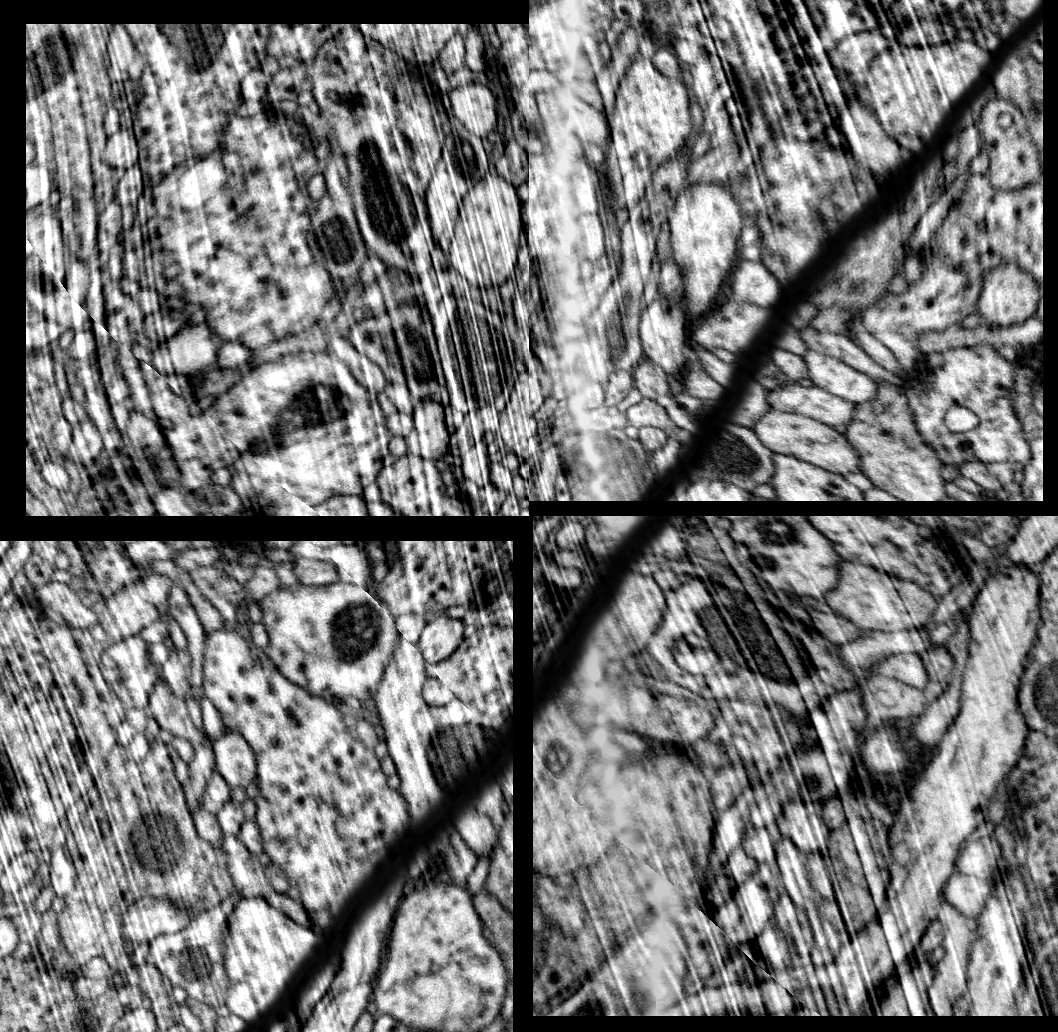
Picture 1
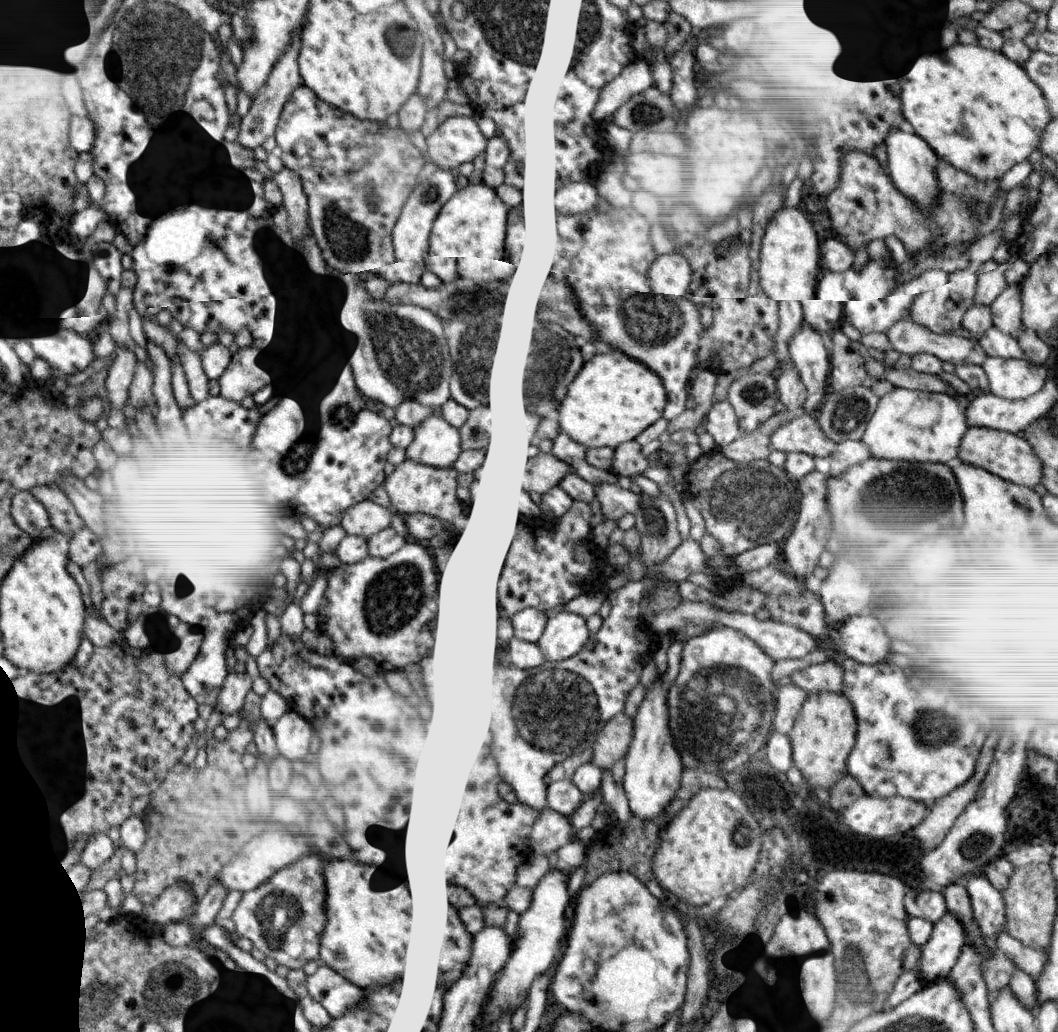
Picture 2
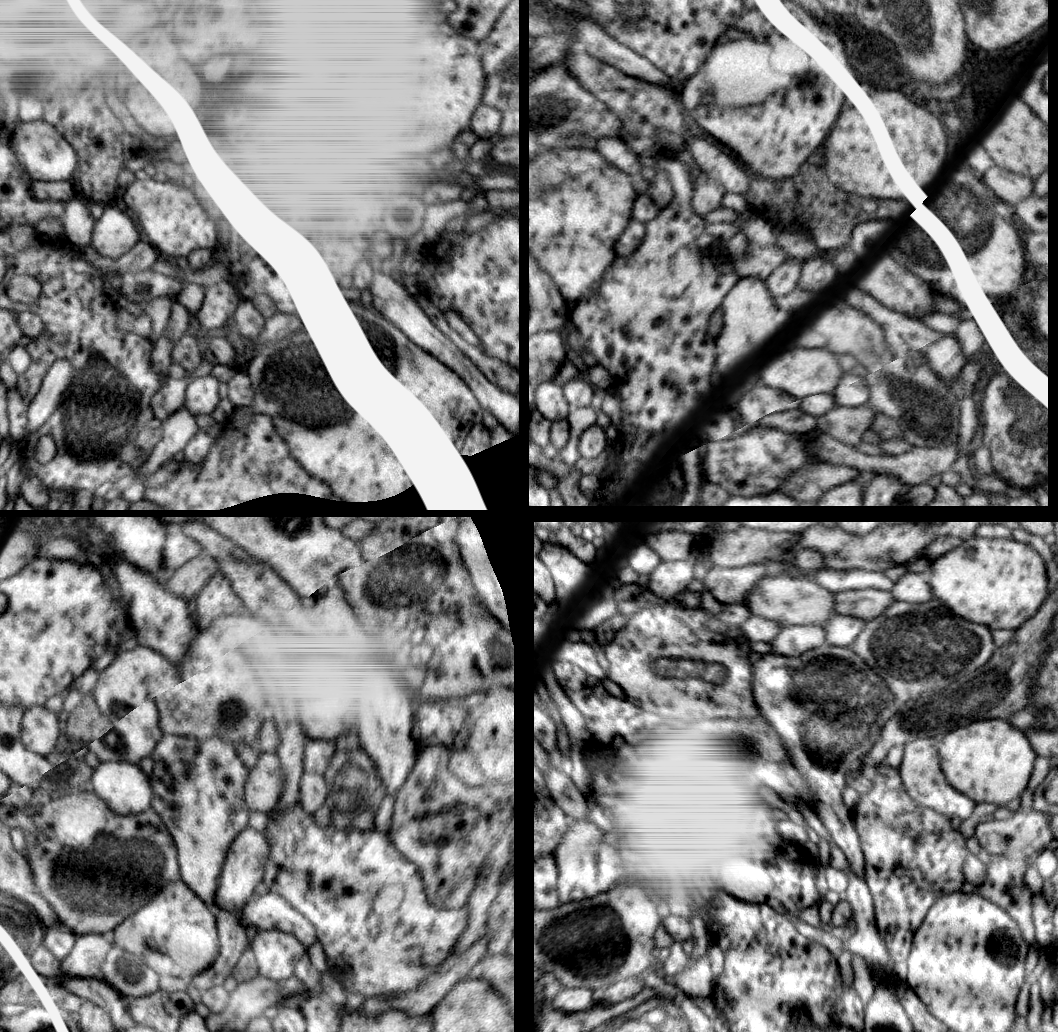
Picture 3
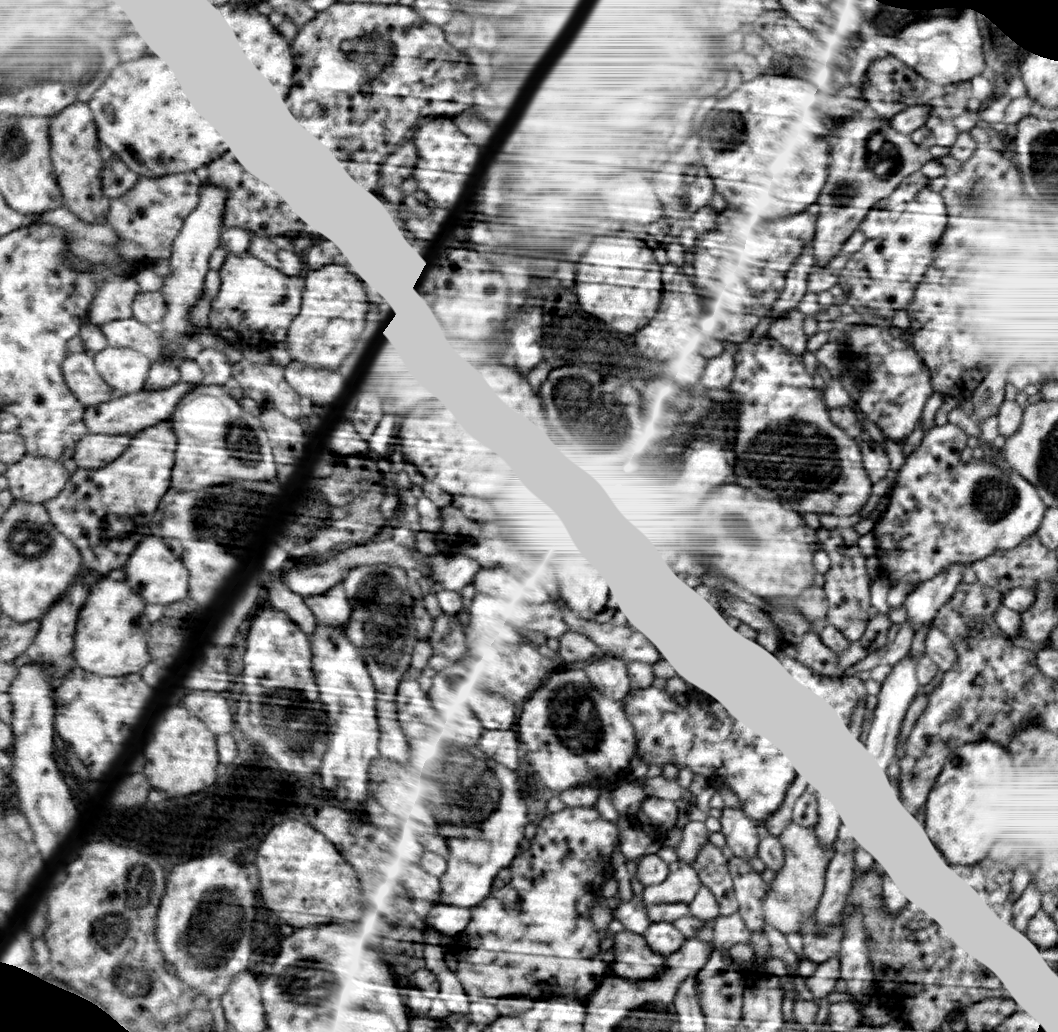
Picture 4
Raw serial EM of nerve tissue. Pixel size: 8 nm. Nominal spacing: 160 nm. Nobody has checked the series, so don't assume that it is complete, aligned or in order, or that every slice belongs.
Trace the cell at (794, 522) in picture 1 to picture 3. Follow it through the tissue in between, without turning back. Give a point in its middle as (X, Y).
(140, 693)

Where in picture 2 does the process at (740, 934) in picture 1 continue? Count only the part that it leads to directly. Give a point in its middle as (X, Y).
(939, 956)

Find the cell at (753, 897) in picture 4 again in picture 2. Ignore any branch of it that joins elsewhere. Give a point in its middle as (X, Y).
(231, 700)

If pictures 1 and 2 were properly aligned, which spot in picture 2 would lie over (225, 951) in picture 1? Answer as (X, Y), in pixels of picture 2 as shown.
(302, 900)

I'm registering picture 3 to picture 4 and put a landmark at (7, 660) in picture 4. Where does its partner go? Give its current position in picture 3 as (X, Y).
(205, 584)

